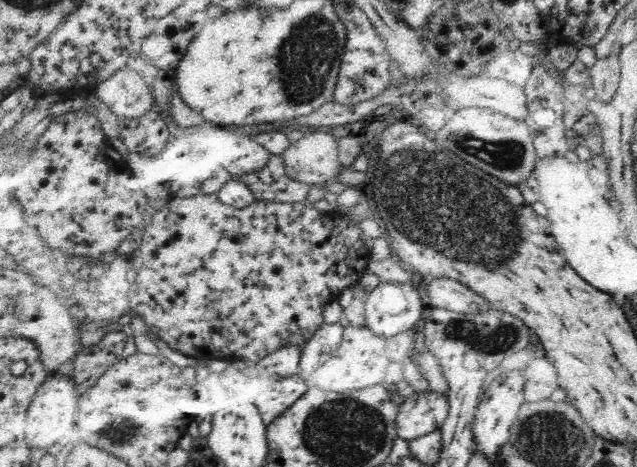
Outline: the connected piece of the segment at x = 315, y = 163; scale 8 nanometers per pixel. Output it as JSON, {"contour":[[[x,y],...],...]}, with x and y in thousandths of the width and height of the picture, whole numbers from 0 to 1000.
{"contour":[[[510,278],[462,287],[455,310],[440,330],[449,370],[477,394],[523,388],[537,364],[529,291]]]}

